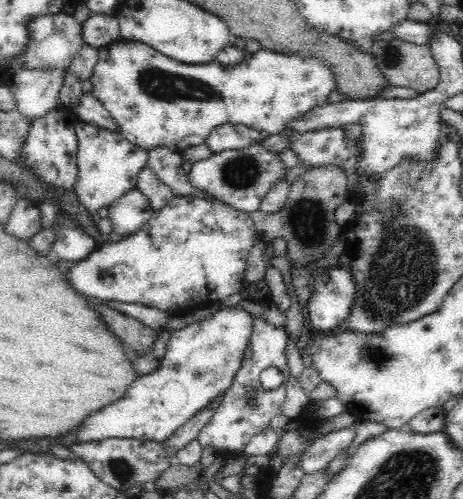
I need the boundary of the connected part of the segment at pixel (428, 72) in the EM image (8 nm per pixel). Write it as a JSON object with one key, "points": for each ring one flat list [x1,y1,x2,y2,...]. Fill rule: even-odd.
{"points":[[396,38,376,40,369,51,374,56,378,69,384,74,384,79,389,85,409,87,418,94,423,94,425,91,434,89,440,81,439,65,426,44,416,45]]}

